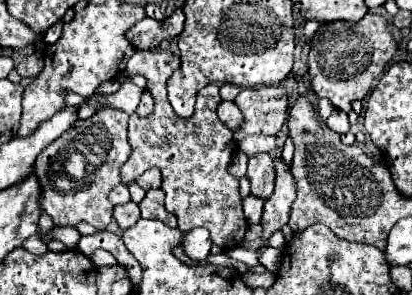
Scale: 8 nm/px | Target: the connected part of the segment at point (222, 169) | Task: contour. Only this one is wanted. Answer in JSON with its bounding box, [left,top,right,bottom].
[121,51,247,247]

